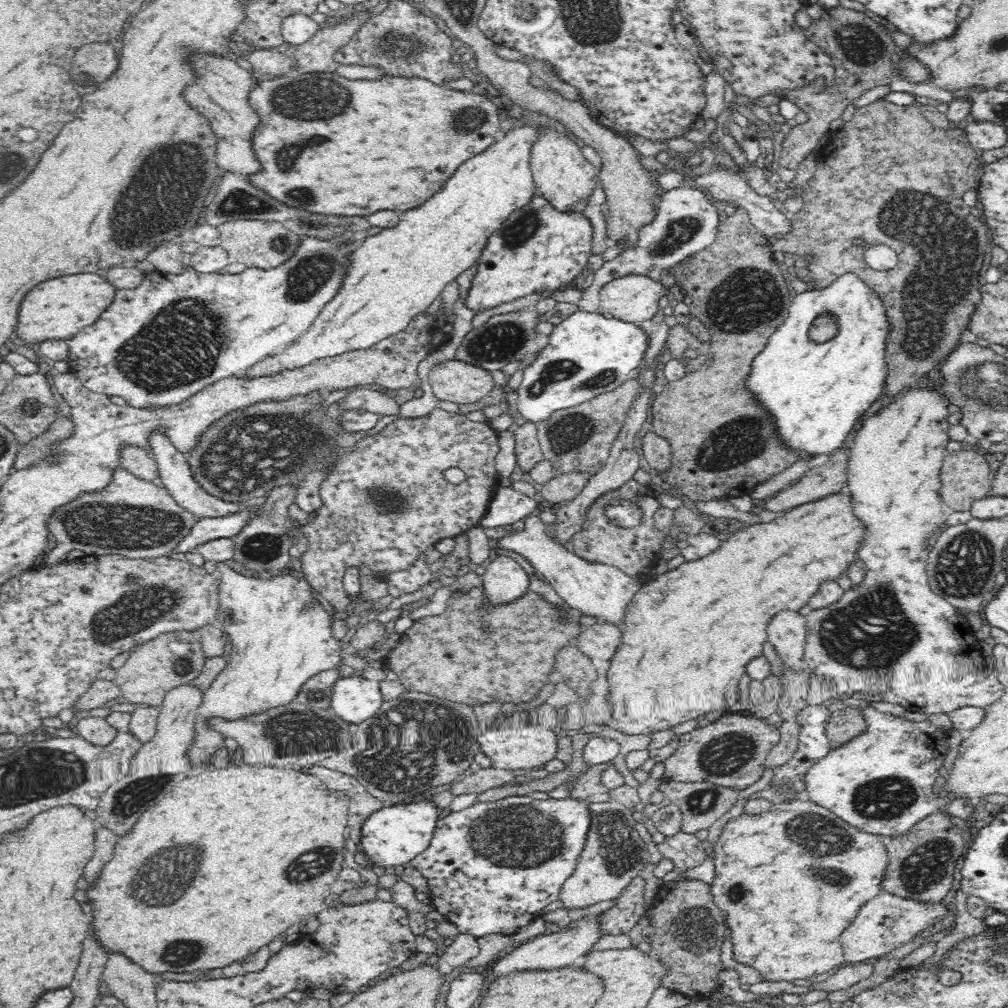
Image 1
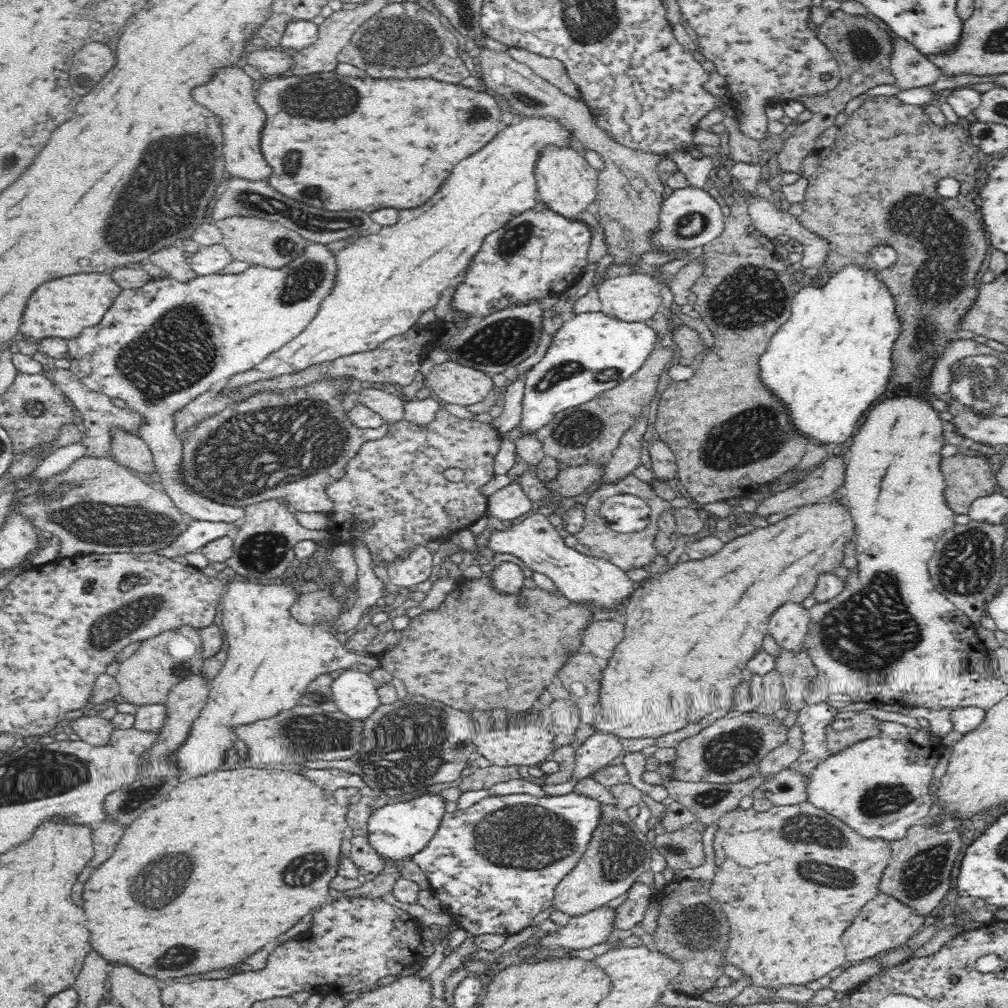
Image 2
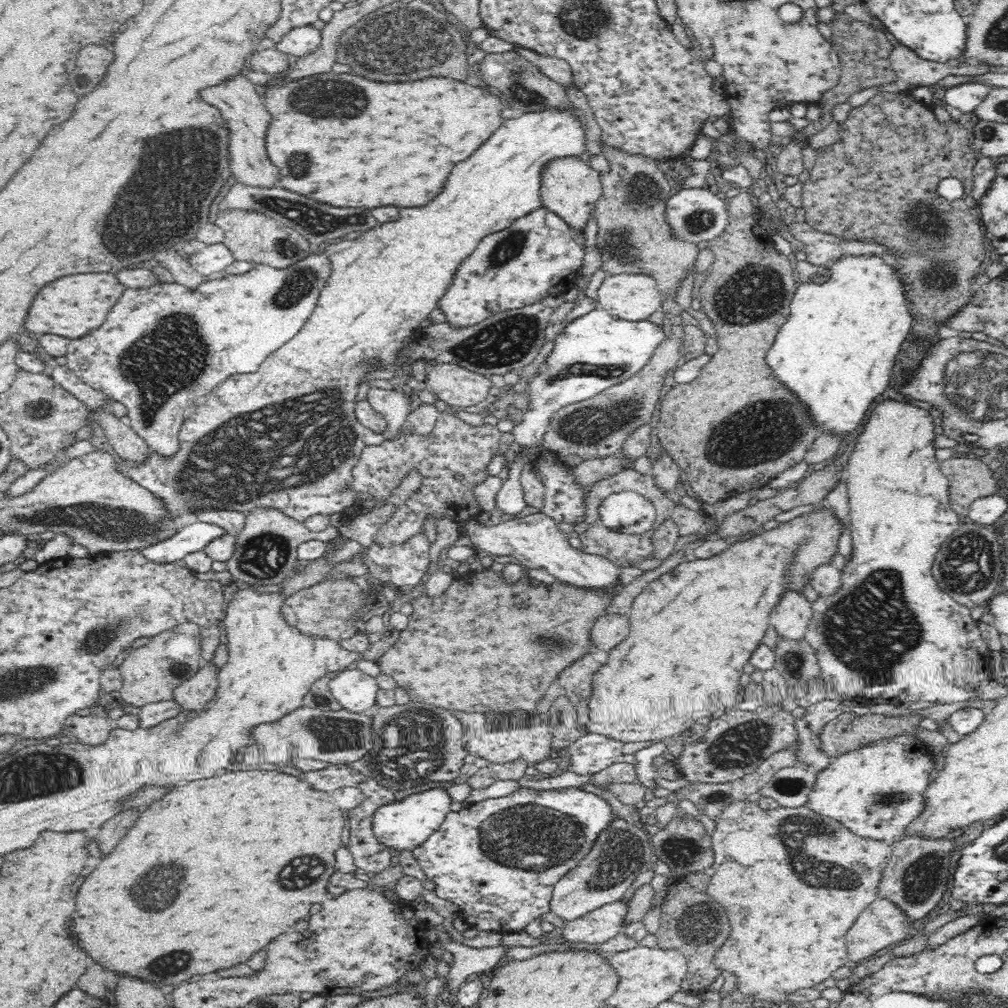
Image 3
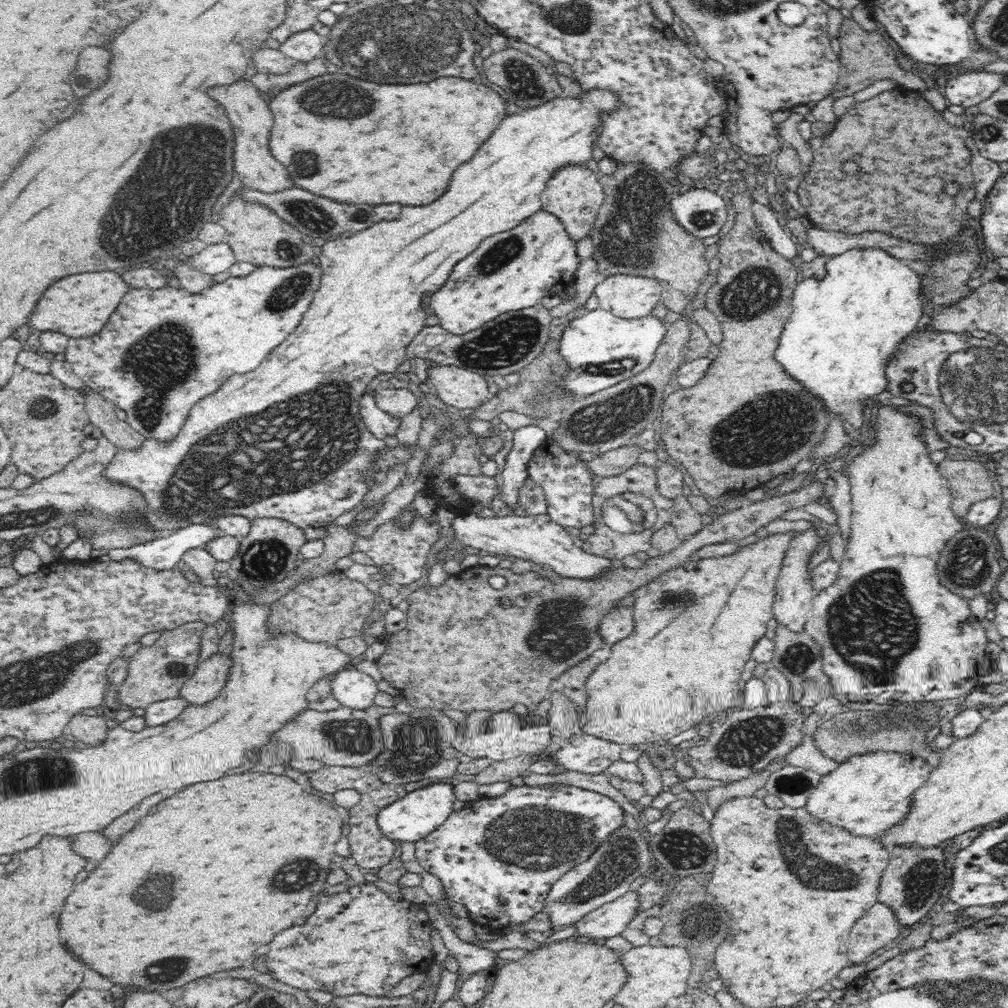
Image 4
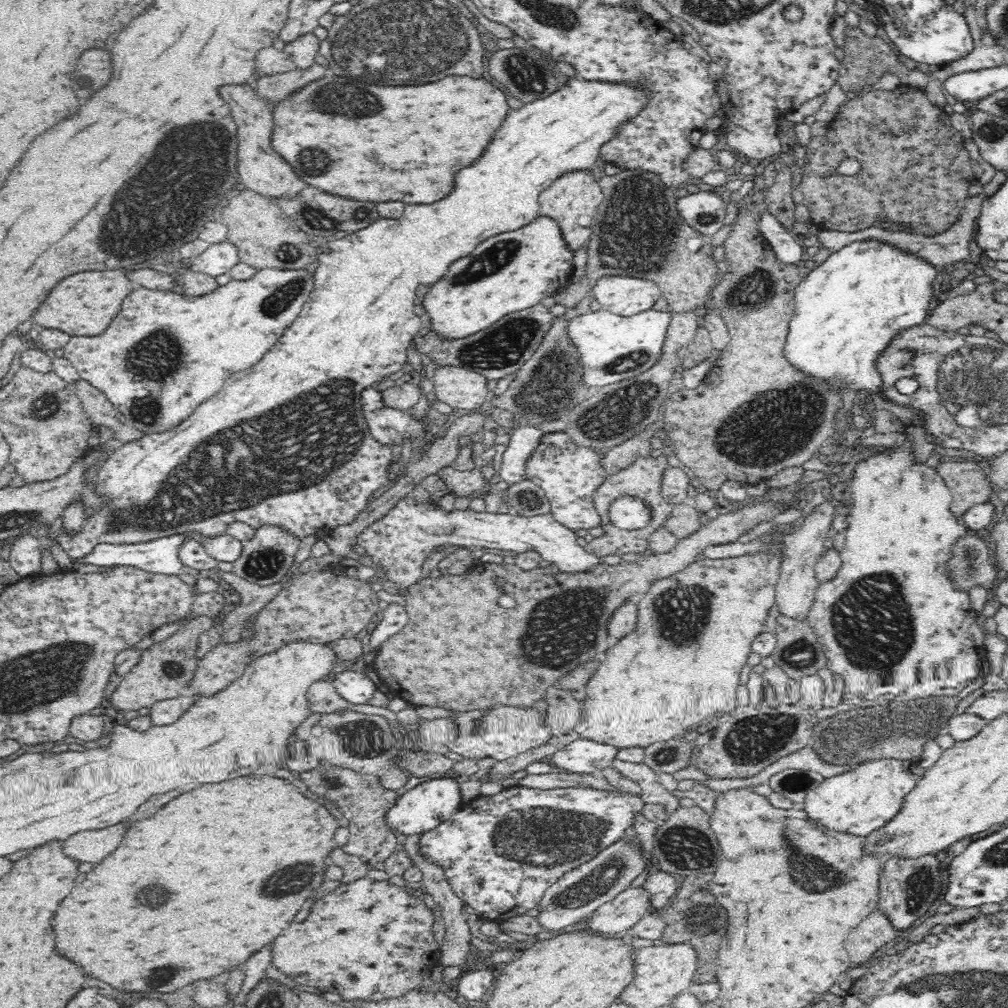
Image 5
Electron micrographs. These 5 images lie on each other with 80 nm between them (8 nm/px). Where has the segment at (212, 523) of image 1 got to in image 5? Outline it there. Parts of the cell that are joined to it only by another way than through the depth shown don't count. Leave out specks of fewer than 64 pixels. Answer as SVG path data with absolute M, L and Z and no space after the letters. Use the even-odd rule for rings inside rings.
M161 536L138 544L98 544L90 554L77 559L72 558L72 561L82 566L129 566L152 574L180 576L183 571L180 569L182 564L179 562L177 552L182 541L181 536Z

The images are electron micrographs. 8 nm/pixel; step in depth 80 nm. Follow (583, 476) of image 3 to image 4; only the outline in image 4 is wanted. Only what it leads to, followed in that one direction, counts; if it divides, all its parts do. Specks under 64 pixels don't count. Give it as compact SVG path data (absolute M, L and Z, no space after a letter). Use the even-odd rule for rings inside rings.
M629 442L624 446L589 457L588 465L598 478L609 477L623 473L627 468L634 466L642 452L644 452L642 445L636 446L633 442Z

